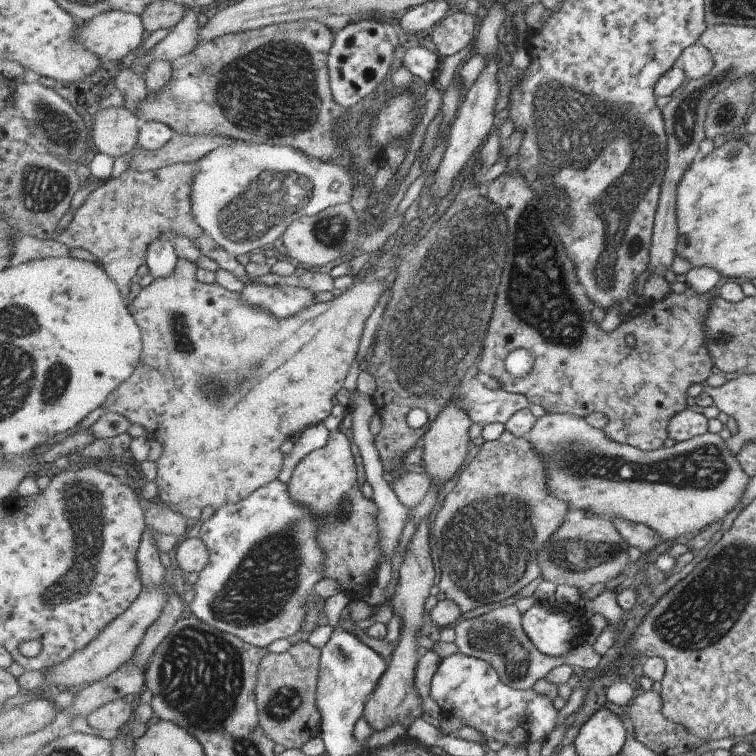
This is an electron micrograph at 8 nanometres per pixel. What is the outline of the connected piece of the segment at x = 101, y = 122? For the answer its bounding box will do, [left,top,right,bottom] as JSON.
[94,106,142,158]

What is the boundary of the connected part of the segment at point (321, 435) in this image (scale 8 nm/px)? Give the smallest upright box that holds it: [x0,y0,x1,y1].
[278,423,331,484]

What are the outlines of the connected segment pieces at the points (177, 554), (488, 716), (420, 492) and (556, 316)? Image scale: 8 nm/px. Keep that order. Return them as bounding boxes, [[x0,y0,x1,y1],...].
[[174,536,211,575],[432,652,560,746],[393,472,433,510],[475,170,718,451]]

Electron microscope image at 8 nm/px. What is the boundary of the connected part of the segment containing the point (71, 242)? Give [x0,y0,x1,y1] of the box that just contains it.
[58,163,246,300]

